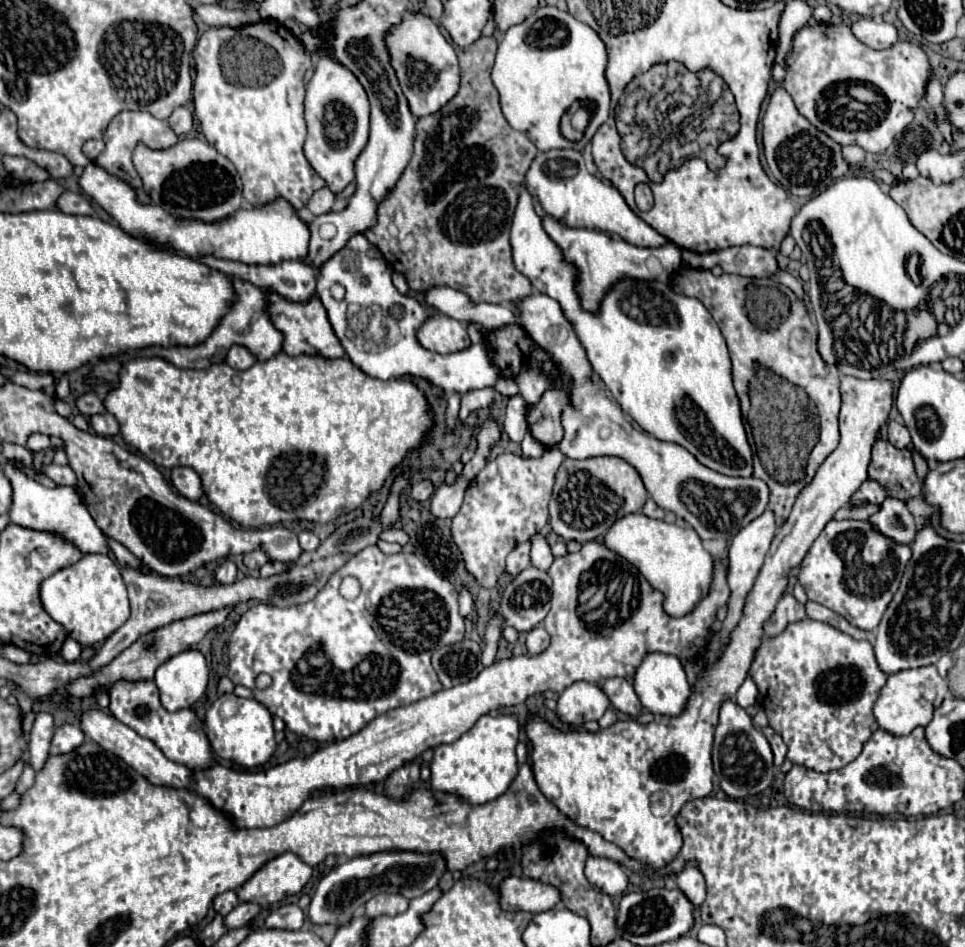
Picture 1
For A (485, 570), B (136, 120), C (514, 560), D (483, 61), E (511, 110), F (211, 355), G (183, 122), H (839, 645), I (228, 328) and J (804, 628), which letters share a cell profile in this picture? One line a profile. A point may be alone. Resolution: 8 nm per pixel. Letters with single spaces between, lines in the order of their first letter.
A
B
C
D
E
F I
G
H J

